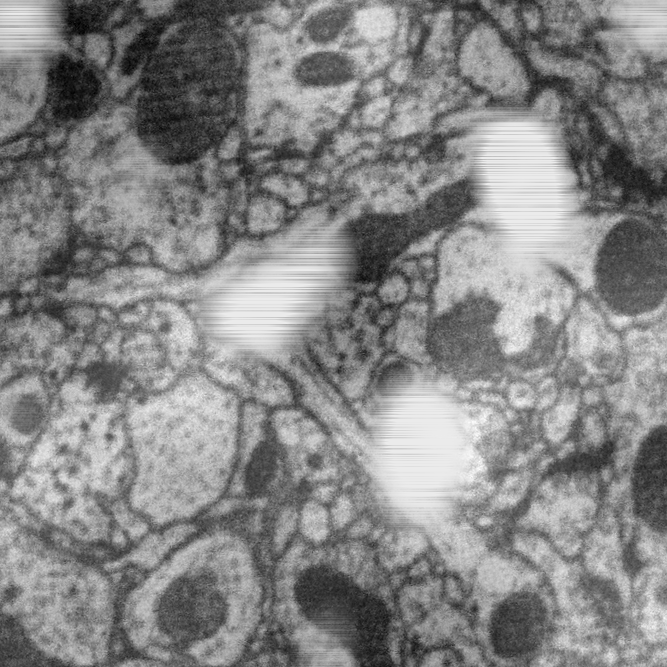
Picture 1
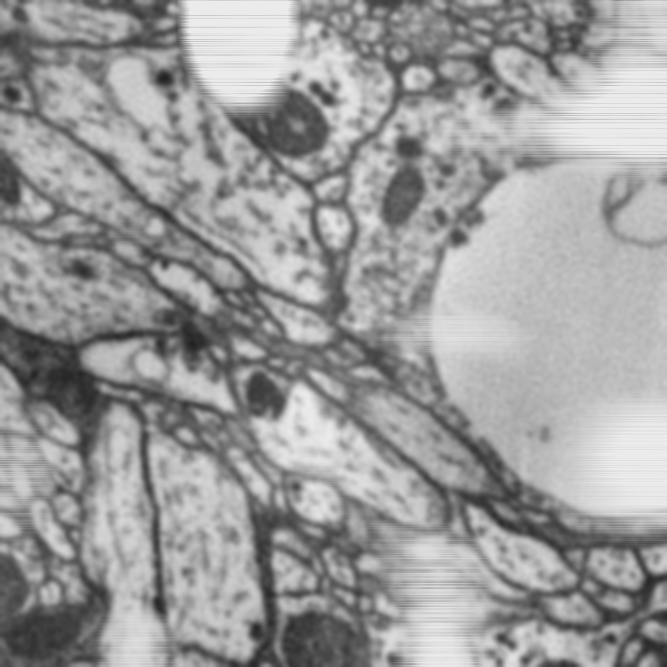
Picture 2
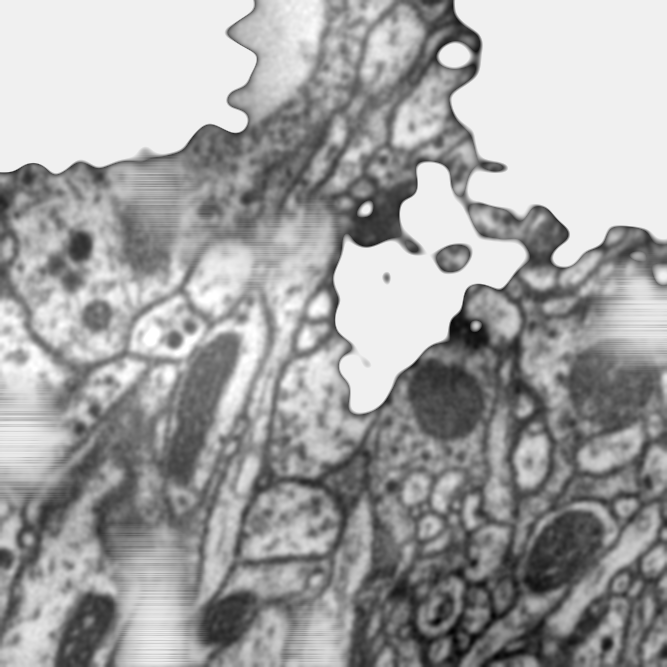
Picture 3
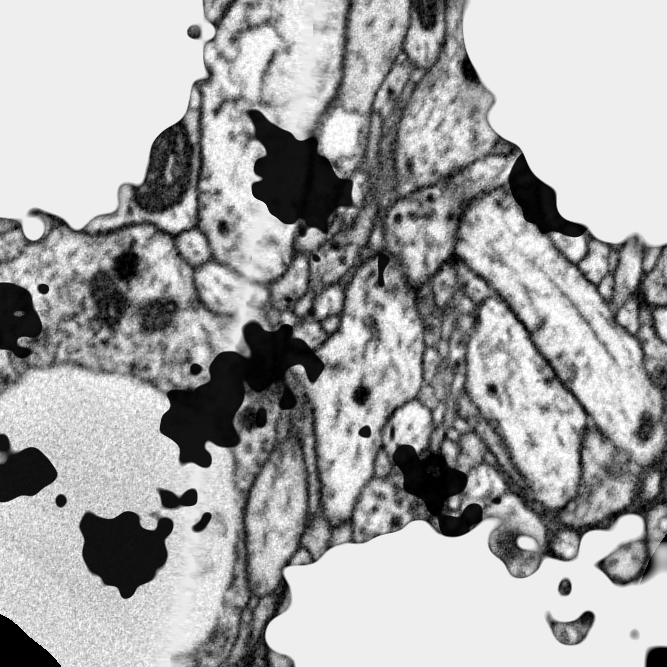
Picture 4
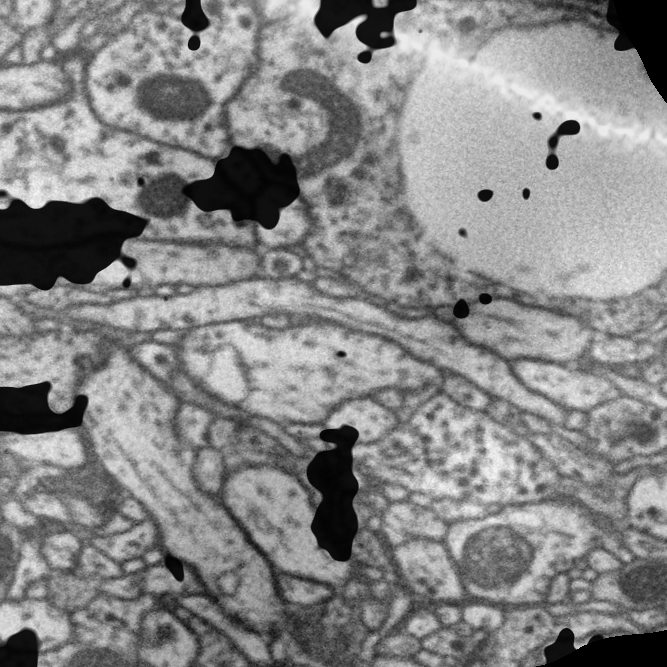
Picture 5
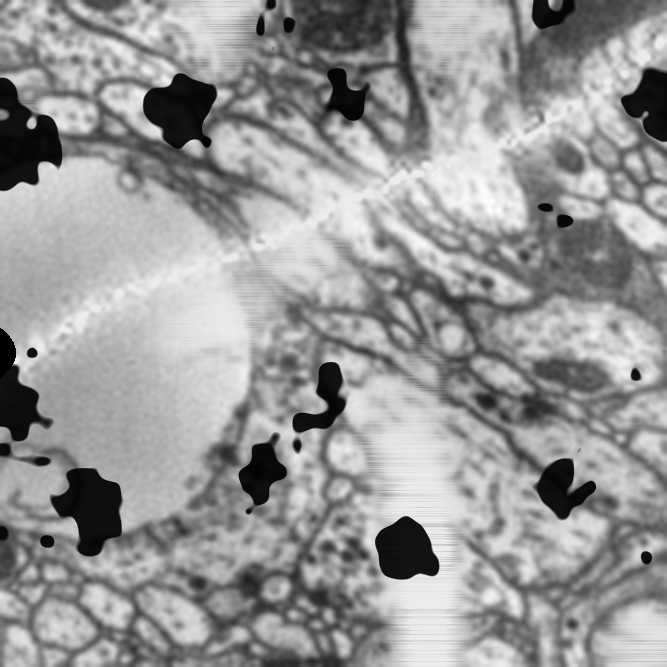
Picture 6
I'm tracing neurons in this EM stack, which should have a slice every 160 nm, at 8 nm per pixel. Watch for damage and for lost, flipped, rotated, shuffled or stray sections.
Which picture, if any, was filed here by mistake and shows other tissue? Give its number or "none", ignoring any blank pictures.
1

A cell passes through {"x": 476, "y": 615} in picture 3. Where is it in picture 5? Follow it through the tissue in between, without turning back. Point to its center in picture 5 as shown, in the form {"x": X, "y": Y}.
{"x": 90, "y": 561}

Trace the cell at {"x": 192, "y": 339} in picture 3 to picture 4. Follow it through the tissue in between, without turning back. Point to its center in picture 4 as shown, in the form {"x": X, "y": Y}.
{"x": 192, "y": 245}

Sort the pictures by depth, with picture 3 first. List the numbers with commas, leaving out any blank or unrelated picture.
3, 5, 4, 2, 6

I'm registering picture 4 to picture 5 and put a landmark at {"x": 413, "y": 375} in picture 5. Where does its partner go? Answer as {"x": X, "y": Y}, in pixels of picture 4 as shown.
{"x": 341, "y": 456}

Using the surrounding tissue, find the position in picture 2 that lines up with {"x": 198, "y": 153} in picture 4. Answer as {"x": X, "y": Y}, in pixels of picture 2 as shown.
{"x": 252, "y": 130}

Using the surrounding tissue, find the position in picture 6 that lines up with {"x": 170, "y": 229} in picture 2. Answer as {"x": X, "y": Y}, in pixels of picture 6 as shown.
{"x": 511, "y": 425}

